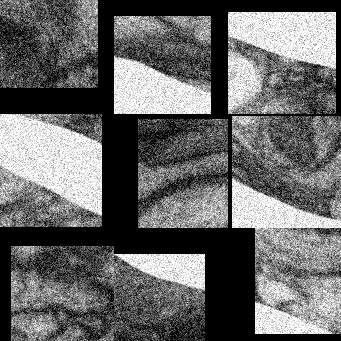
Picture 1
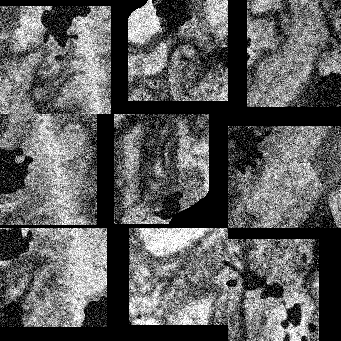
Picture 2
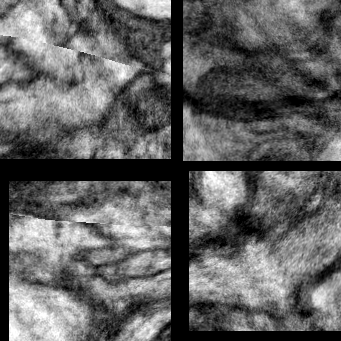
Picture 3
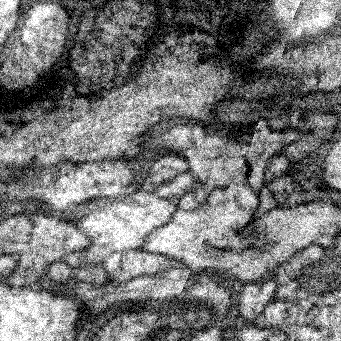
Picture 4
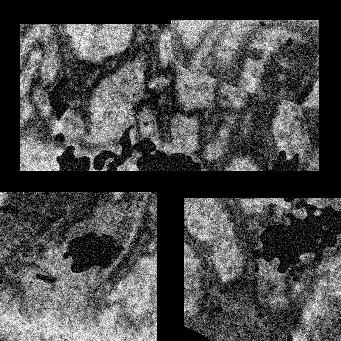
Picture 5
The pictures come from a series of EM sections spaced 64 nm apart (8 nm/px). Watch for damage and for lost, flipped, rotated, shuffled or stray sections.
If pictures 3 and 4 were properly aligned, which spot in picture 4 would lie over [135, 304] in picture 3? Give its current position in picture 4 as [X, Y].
[112, 313]

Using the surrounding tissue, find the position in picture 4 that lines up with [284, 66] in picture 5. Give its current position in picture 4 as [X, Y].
[203, 305]

